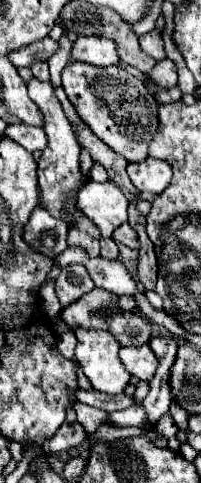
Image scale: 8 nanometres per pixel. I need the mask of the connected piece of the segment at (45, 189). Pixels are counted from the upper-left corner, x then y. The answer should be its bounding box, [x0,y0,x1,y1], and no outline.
[28,78,86,226]

